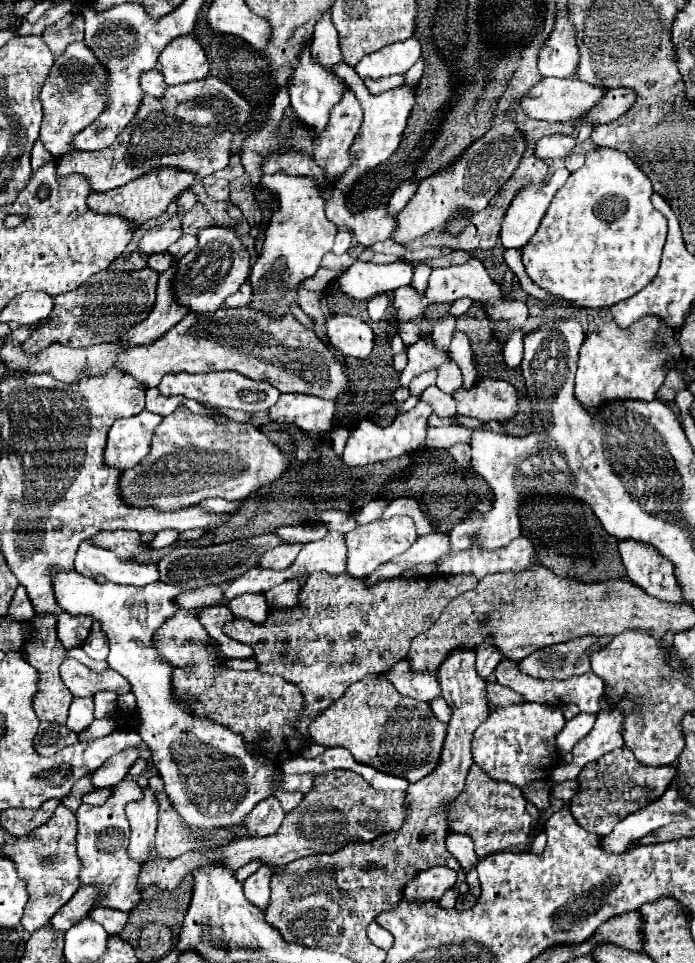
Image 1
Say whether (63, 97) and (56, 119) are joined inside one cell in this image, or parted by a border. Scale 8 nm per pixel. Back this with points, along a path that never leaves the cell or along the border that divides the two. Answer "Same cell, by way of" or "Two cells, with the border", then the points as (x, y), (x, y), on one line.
Same cell, by way of (65, 110)

